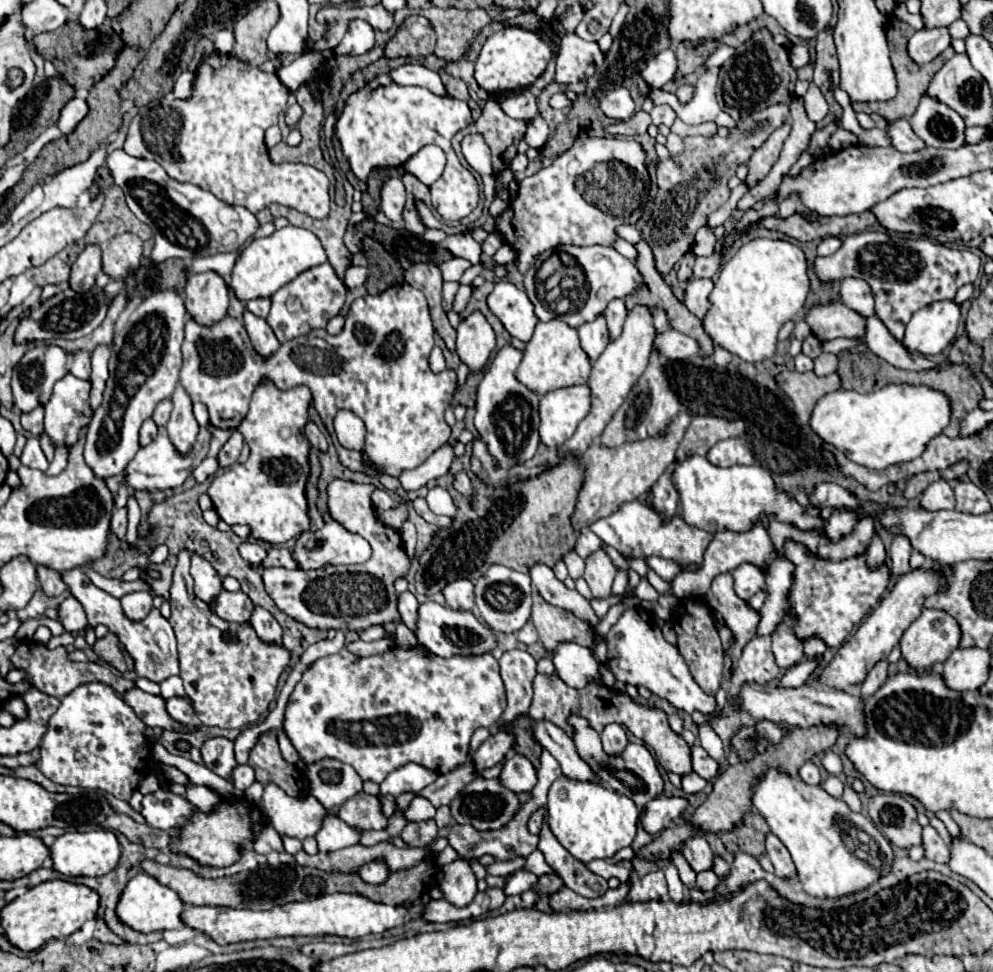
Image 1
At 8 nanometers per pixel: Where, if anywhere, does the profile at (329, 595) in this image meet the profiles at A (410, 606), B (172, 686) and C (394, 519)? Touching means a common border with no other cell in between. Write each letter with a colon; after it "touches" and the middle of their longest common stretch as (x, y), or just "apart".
A: touches (397, 608)
B: apart
C: touches (383, 522)

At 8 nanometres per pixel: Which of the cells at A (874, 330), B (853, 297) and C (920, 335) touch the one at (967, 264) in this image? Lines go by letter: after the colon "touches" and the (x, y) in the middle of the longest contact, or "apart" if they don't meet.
A: touches (886, 327)
B: touches (867, 284)
C: touches (919, 309)

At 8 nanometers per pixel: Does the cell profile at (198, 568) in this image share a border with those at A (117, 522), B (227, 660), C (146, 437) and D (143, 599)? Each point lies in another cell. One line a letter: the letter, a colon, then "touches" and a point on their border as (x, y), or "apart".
A: apart
B: touches (192, 586)
C: apart
D: apart

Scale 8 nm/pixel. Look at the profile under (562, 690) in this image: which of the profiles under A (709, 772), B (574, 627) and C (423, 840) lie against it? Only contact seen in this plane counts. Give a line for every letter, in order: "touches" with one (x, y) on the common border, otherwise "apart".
A: touches (691, 759)
B: apart
C: apart

